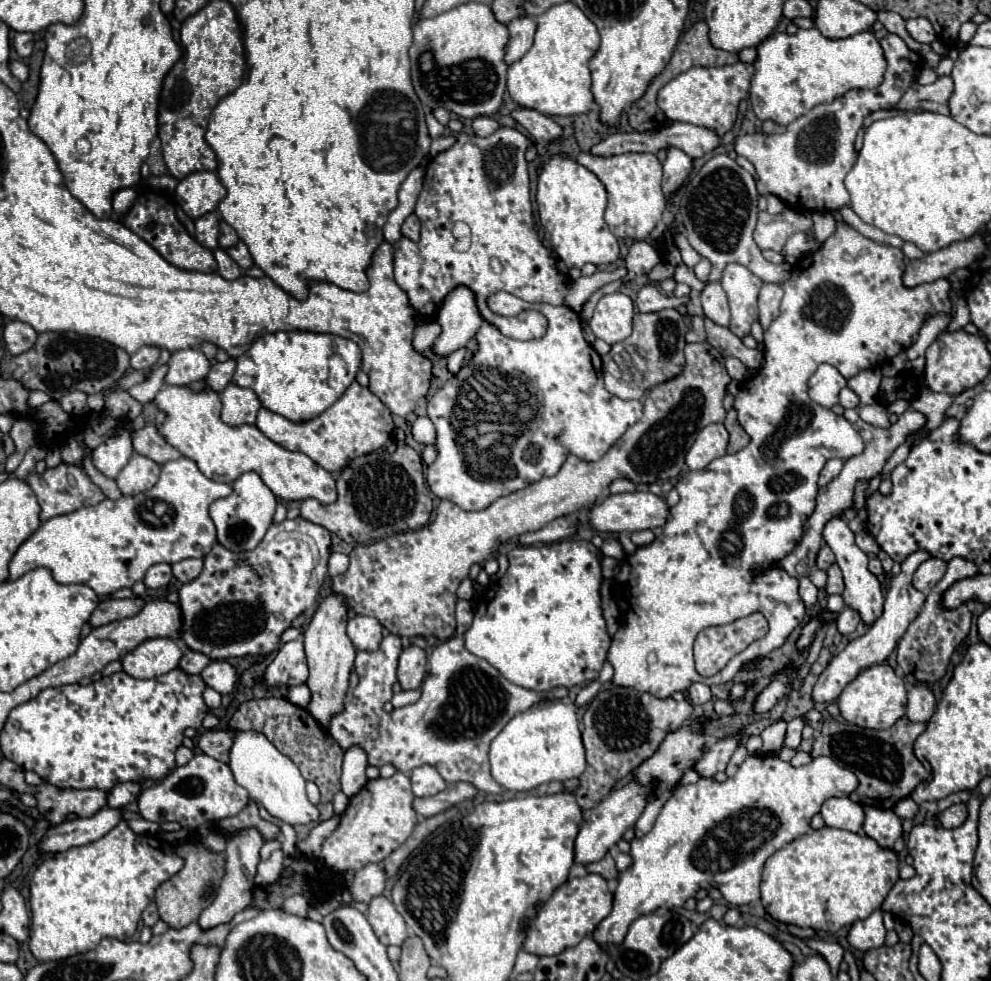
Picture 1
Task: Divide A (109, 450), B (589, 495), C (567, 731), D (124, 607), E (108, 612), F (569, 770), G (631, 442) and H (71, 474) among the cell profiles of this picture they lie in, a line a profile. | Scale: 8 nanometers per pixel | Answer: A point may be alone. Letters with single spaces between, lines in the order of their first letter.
A
B G
C F
D E
H

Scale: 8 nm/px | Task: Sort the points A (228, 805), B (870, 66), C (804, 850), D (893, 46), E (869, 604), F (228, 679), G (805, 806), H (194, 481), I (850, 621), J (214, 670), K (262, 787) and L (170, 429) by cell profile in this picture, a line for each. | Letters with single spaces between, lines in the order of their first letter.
A
B
C
D
E
F J
G
H
I
K
L

